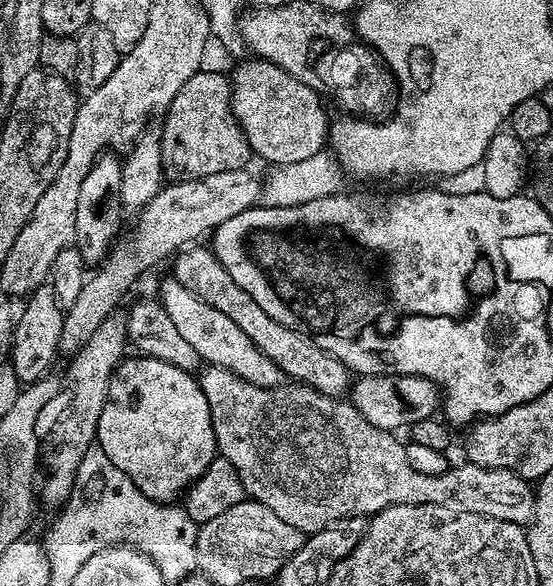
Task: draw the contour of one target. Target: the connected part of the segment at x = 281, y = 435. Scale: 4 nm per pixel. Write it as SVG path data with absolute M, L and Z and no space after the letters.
M207 366L201 372L200 382L202 384L202 392L204 397L208 399L210 406L210 416L212 417L212 425L214 426L214 436L218 442L217 454L221 458L229 461L236 469L236 473L240 477L240 481L244 485L247 496L253 502L263 503L268 509L272 509L272 513L276 513L276 517L281 517L283 521L288 521L288 525L292 525L296 530L301 531L303 536L309 537L315 535L316 532L322 531L326 527L331 527L333 523L338 523L341 519L352 519L355 517L373 517L386 507L392 505L424 505L425 503L435 503L436 505L445 505L445 507L457 507L468 513L480 513L484 517L492 517L500 521L508 521L519 525L526 525L534 518L534 497L535 488L531 486L527 480L522 479L514 471L508 469L492 469L491 467L481 467L475 463L463 462L463 467L451 465L448 470L439 475L429 475L428 473L420 473L417 469L412 469L412 465L408 465L408 457L406 456L406 448L400 442L394 440L395 436L389 431L382 431L379 427L371 425L363 415L355 409L348 401L342 401L338 411L329 411L326 407L314 403L315 396L302 391L290 391L287 395L278 395L279 388L261 387L260 385L250 384L248 381L241 379L236 373L232 373L223 367Z

